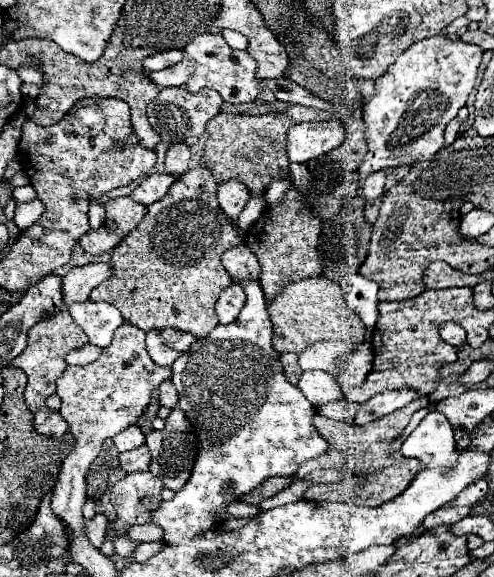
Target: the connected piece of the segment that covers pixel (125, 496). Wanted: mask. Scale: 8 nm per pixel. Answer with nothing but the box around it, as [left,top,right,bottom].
[110,471,164,559]

